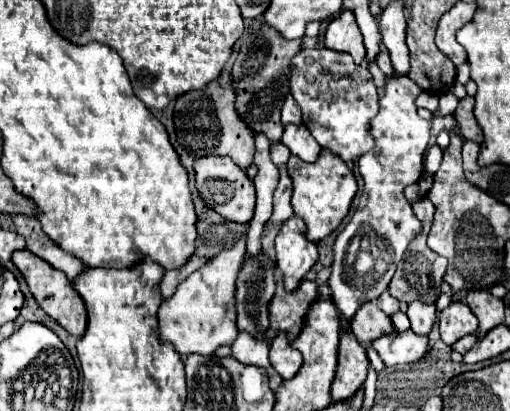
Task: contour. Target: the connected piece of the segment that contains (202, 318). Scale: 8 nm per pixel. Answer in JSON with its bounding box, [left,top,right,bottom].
[158,237,246,357]

